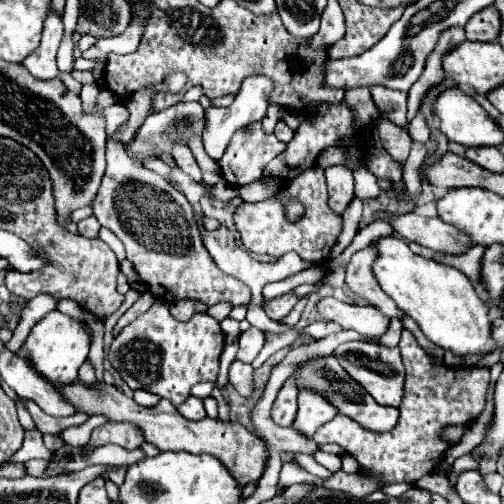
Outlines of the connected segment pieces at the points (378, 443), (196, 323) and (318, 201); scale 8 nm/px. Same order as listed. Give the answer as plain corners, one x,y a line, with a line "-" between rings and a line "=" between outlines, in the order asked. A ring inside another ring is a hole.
404,329
400,339
400,355
406,367
406,393
400,403
400,419
396,427
388,433
372,433
362,429
356,421
336,415
332,421
322,425
314,433
316,443
336,443
346,453
350,453
358,465
360,473
368,477
380,477
378,487
384,489
396,483
416,483
420,477
432,473
444,459
446,451
452,447
450,441
442,437
446,427
464,427
476,421
486,409
486,393
490,389
490,369
488,367
448,367
432,359
416,341
416,337
=
158,299
112,341
108,359
130,389
150,391
178,407
196,383
216,383
222,349
224,331
212,315
196,313
190,321
182,323
170,315
168,303
=
312,167
302,171
296,179
292,179
276,197
258,201
258,203
242,203
236,207
234,223
240,233
242,245
252,253
262,253
270,257
282,257
288,251
296,251
304,261
324,263
330,259
330,253
340,237
342,219
328,207
328,191
322,167
-
300,201
306,213
298,221
290,221
286,217
286,203

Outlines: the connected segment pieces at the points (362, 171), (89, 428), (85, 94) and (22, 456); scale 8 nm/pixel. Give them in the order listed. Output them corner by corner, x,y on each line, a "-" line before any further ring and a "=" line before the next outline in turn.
362,165
354,167
354,179
356,179
356,195
360,199
378,197
378,193
380,193
378,179
366,167
362,167
=
92,415
84,425
64,429
64,431
60,433
60,437
64,439
64,443
68,443
68,445
72,445
72,447
82,447
82,445
86,445
86,443
90,441
92,431
94,431
98,425
102,425
104,421
106,421
106,419
104,419
102,415
=
88,83
82,87
82,93
80,93
80,99
84,101
84,111
90,111
94,113
96,111
96,99
98,99
98,85
96,83
=
30,431
24,437
24,445
20,447
20,451
16,451
16,455
12,455
12,463
26,463
28,459
34,457
42,457
42,459
52,459
52,451
48,451
42,443
42,433
40,431

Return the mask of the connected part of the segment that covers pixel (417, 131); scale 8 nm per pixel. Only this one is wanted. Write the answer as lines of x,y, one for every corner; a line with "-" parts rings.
416,115
416,117
410,121
408,133
410,133
410,137
412,137
414,141
418,141
418,143
426,143
426,141
430,139
430,131
428,131
422,115

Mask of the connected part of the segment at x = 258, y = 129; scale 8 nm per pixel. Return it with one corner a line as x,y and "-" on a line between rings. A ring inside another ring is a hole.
260,121
248,124
234,133
226,153
222,155
222,175
230,185
248,185
262,177
264,167
284,151
284,147
286,145
274,135
264,135

